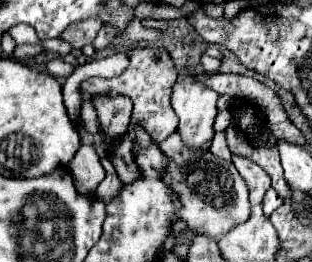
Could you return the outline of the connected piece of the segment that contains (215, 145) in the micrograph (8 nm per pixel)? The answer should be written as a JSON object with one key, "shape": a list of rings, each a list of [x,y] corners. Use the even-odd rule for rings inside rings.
{"shape":[[[217,132],[217,134],[215,134],[209,150],[211,150],[215,156],[219,156],[219,158],[231,160],[231,152],[229,152],[229,148],[227,148],[227,136],[225,136],[225,132]]]}

